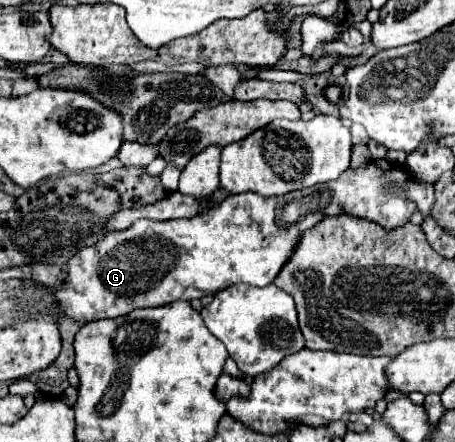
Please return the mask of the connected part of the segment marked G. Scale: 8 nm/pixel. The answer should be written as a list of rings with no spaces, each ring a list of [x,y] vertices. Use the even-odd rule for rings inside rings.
[[[372,159],[372,161],[368,161],[368,163],[364,163],[364,165],[356,167],[356,169],[354,169],[354,167],[348,167],[348,169],[340,175],[340,179],[328,181],[328,185],[326,185],[326,183],[324,183],[324,185],[316,185],[316,187],[308,189],[306,193],[302,191],[300,195],[288,193],[288,195],[282,195],[282,197],[270,197],[270,199],[266,199],[266,197],[252,195],[252,193],[240,193],[240,195],[228,195],[220,205],[212,207],[210,211],[198,213],[198,215],[192,217],[192,219],[174,219],[174,221],[148,221],[148,219],[140,219],[140,221],[132,223],[126,231],[112,231],[112,233],[108,233],[102,241],[98,241],[96,245],[84,247],[82,251],[78,251],[78,253],[68,261],[66,287],[60,289],[60,291],[56,291],[56,295],[58,295],[58,299],[60,299],[62,309],[64,309],[70,317],[74,317],[74,319],[78,319],[78,321],[96,321],[96,319],[126,315],[126,313],[130,313],[130,311],[134,311],[134,309],[140,309],[140,307],[158,307],[158,305],[166,305],[166,303],[172,303],[172,301],[178,301],[178,299],[182,299],[182,301],[202,299],[202,297],[208,295],[208,293],[218,293],[218,291],[222,291],[222,289],[226,289],[226,287],[230,287],[230,285],[236,285],[236,283],[248,283],[248,285],[256,285],[256,287],[266,287],[266,285],[270,285],[270,283],[278,277],[278,273],[282,271],[282,267],[290,261],[292,253],[296,251],[296,247],[298,247],[298,243],[300,243],[300,235],[302,235],[306,229],[312,229],[316,223],[320,223],[320,221],[326,219],[326,217],[336,217],[336,215],[342,215],[342,211],[344,211],[344,213],[350,215],[350,217],[374,221],[374,223],[378,223],[384,231],[392,231],[392,229],[396,229],[396,227],[406,225],[406,223],[410,221],[410,217],[418,211],[418,207],[416,207],[416,203],[410,201],[408,197],[396,195],[392,187],[404,187],[404,185],[408,185],[410,181],[412,181],[412,177],[408,175],[408,171],[406,171],[402,165],[392,165],[392,163],[386,161],[386,159]],[[296,197],[298,197],[298,201],[300,201],[300,197],[302,197],[302,199],[306,197],[306,203],[302,203],[302,207],[300,207],[300,205],[296,203]]]

